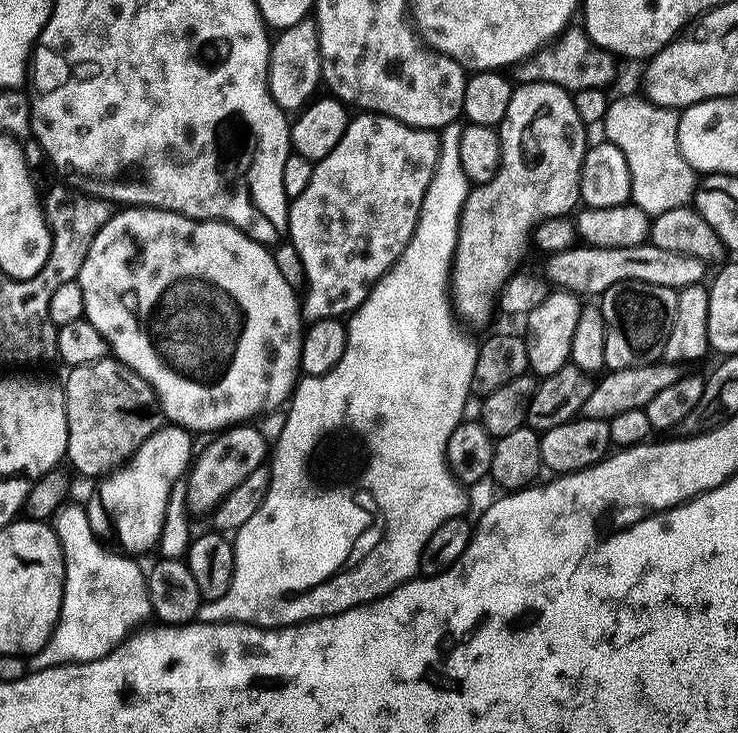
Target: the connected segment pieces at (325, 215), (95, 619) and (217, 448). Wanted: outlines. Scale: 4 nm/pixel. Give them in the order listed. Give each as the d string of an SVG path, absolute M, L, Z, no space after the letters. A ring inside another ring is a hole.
M364 112L356 115L349 119L346 134L342 134L338 146L334 146L334 150L330 150L330 154L326 154L326 158L315 161L313 168L316 169L313 170L308 185L297 196L295 193L288 209L287 235L290 237L291 244L296 248L297 254L300 255L301 265L304 268L303 283L308 284L304 296L302 292L302 316L308 322L347 317L360 307L362 301L368 297L372 287L390 271L392 263L402 254L402 250L408 245L414 234L424 195L430 186L432 176L436 173L436 163L440 157L440 138L435 131L426 128L415 128L409 124L403 124L400 120L395 120L393 116L381 116L374 112Z
M65 503L54 517L56 537L64 555L64 601L52 636L37 652L27 657L27 667L33 672L40 672L44 668L56 668L59 664L69 662L84 664L87 660L101 660L107 652L112 651L117 644L122 643L131 633L137 631L145 623L143 620L149 619L150 616L150 605L146 599L145 569L143 567L140 569L132 561L135 559L131 555L121 554L119 551L111 552L110 549L103 548L100 545L103 543L90 526L87 511L72 503Z
M244 422L239 426L229 427L223 434L209 439L212 441L201 452L199 449L186 476L186 481L188 480L186 508L189 513L215 509L246 477L254 474L254 470L258 470L265 463L270 452L269 441L267 444L263 434L258 429L251 428L252 426L251 423Z

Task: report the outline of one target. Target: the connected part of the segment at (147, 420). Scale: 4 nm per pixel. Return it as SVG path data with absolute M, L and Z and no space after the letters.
M105 358L93 364L69 367L67 371L68 381L62 384L68 411L67 463L84 476L103 478L127 465L161 428L166 417L156 392L121 360Z

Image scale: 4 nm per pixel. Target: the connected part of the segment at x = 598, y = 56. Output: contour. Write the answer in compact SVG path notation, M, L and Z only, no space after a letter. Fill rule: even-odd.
M569 26L551 44L515 65L514 73L516 72L515 79L520 84L556 84L559 88L574 93L591 88L607 89L608 83L616 76L616 64L617 57L604 48L599 48L583 27Z

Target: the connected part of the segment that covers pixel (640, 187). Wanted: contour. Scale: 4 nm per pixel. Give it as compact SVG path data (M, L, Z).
M620 96L617 100L615 97L609 103L602 125L603 139L626 154L632 183L631 203L638 205L650 218L655 218L666 210L685 207L693 199L698 173L680 153L679 115L673 109L637 96Z

